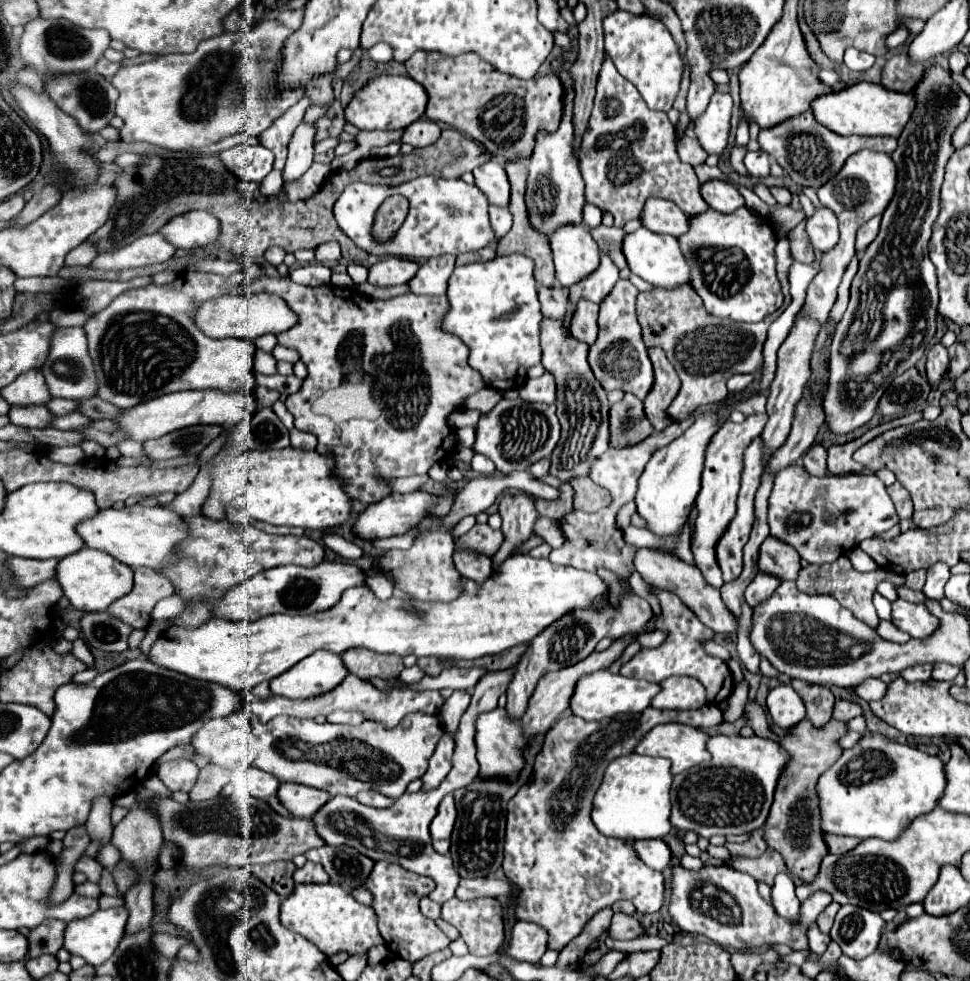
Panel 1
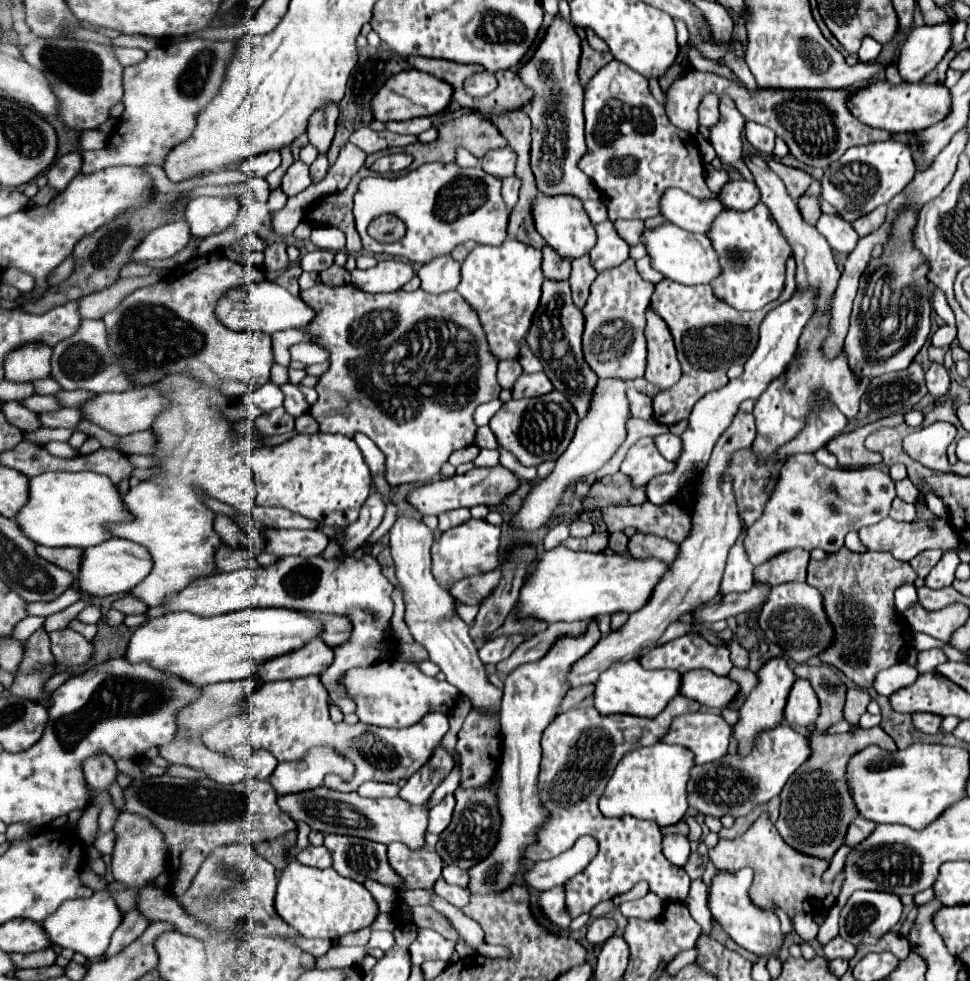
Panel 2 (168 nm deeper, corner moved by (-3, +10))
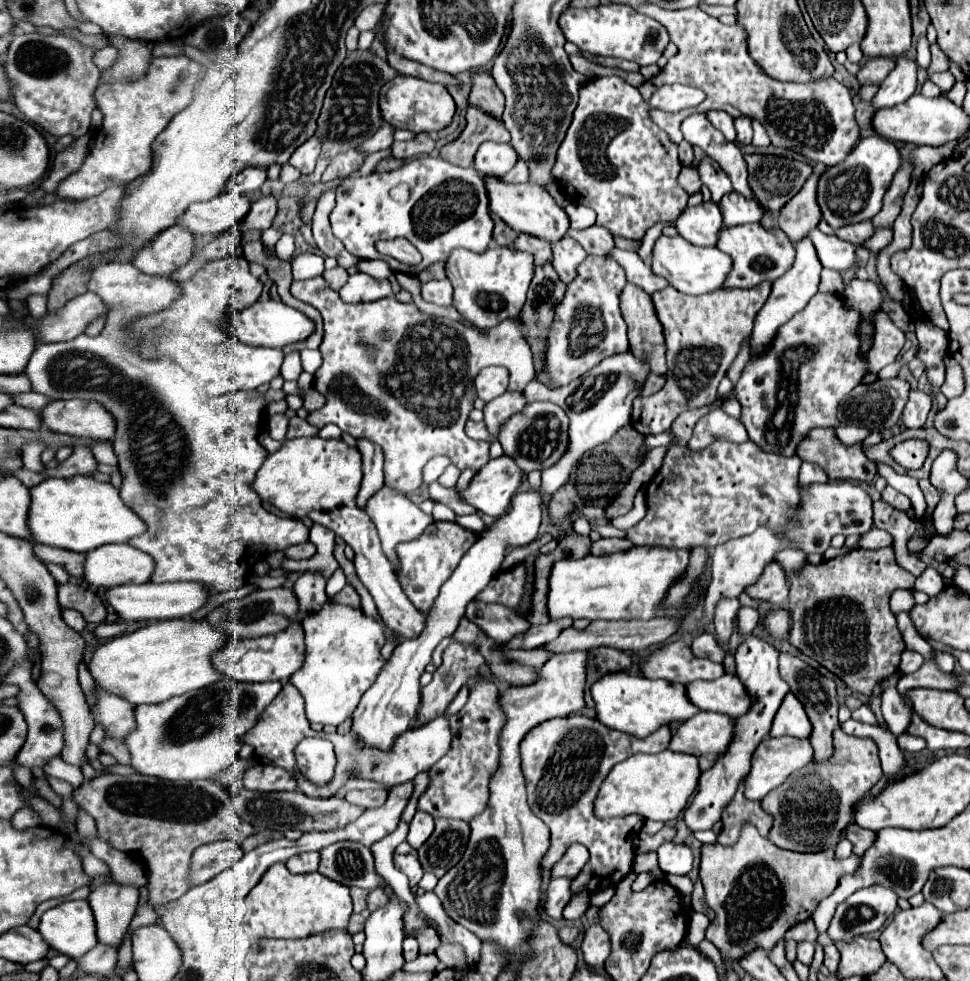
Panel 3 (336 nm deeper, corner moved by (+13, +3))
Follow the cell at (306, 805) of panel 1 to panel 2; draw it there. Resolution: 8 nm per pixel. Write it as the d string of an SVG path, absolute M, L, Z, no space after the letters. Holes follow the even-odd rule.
M314 747L302 761L278 763L270 783L278 795L292 795L320 787L328 773L338 773L344 781L350 781L354 765L350 761L342 761L336 751Z

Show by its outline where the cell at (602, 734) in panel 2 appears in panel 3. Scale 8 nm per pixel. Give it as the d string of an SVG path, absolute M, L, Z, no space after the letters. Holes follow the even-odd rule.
M572 714L538 724L520 742L528 806L552 832L552 844L542 860L542 866L550 868L552 864L556 864L574 842L580 842L590 850L590 860L571 882L572 895L582 890L598 892L612 888L632 870L632 840L636 836L636 830L642 830L644 818L624 816L618 820L598 820L598 816L594 816L594 800L600 784L618 762L624 762L626 758L640 752L658 754L668 748L670 738L672 736L668 726L662 726L648 738L634 738L600 724L596 718Z

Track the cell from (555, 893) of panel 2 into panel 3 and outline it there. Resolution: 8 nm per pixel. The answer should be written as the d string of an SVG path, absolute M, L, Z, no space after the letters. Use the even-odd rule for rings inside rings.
M554 878L548 886L546 892L546 904L544 904L544 912L554 918L560 920L562 918L562 910L564 906L570 902L572 892L570 892L570 882L572 878Z

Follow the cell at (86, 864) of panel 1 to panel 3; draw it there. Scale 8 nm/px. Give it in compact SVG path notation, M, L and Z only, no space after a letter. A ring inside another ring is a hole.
M54 756L54 760L48 760L44 764L44 772L46 772L46 776L54 776L54 778L70 782L74 788L78 788L84 782L82 770L78 766L74 766L74 764L64 762L62 756Z

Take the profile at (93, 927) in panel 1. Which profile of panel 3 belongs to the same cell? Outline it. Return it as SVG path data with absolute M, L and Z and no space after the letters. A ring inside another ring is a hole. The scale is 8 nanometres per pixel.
M64 900L42 914L38 932L50 948L78 960L92 950L96 940L96 924L88 900Z

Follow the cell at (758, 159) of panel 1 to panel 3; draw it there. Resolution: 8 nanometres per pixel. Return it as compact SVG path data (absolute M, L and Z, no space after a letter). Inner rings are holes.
M738 116L734 118L734 126L738 132L738 142L740 144L750 144L752 142L752 126L750 126L750 118L748 116Z

